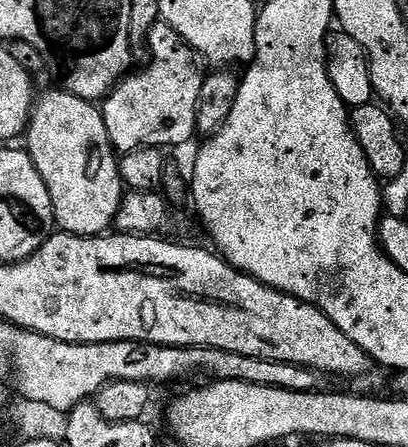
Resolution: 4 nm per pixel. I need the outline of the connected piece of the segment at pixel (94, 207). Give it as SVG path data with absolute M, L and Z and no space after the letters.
M61 88L50 90L46 95L37 99L36 105L32 111L32 121L24 135L25 149L29 151L30 158L33 160L36 168L40 172L40 176L44 180L44 184L48 188L48 192L52 196L52 208L54 209L54 221L59 231L68 234L79 234L81 238L92 238L95 236L102 236L107 233L109 226L115 225L118 210L122 207L122 200L124 197L124 187L122 184L122 177L118 171L119 155L116 153L114 145L110 142L108 136L108 128L104 128L104 120L102 119L101 109L95 103L85 102L82 98L77 98L75 94L67 94Z

